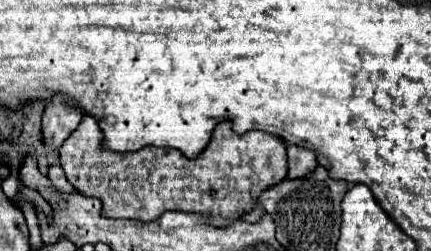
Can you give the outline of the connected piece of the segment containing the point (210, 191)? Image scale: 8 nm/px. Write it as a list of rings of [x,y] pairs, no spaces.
[[[83,115],[79,127],[61,147],[61,167],[65,169],[67,181],[75,187],[75,191],[83,193],[85,197],[97,197],[103,203],[101,215],[105,217],[125,217],[149,223],[165,211],[183,211],[207,215],[211,223],[231,223],[231,219],[239,219],[241,215],[253,211],[259,195],[267,187],[273,187],[287,177],[287,149],[279,137],[265,131],[249,131],[245,135],[237,135],[231,129],[229,121],[215,127],[209,147],[197,159],[187,159],[179,151],[163,147],[143,147],[135,153],[113,153],[103,149],[101,141],[103,133],[97,121],[91,115]]]

